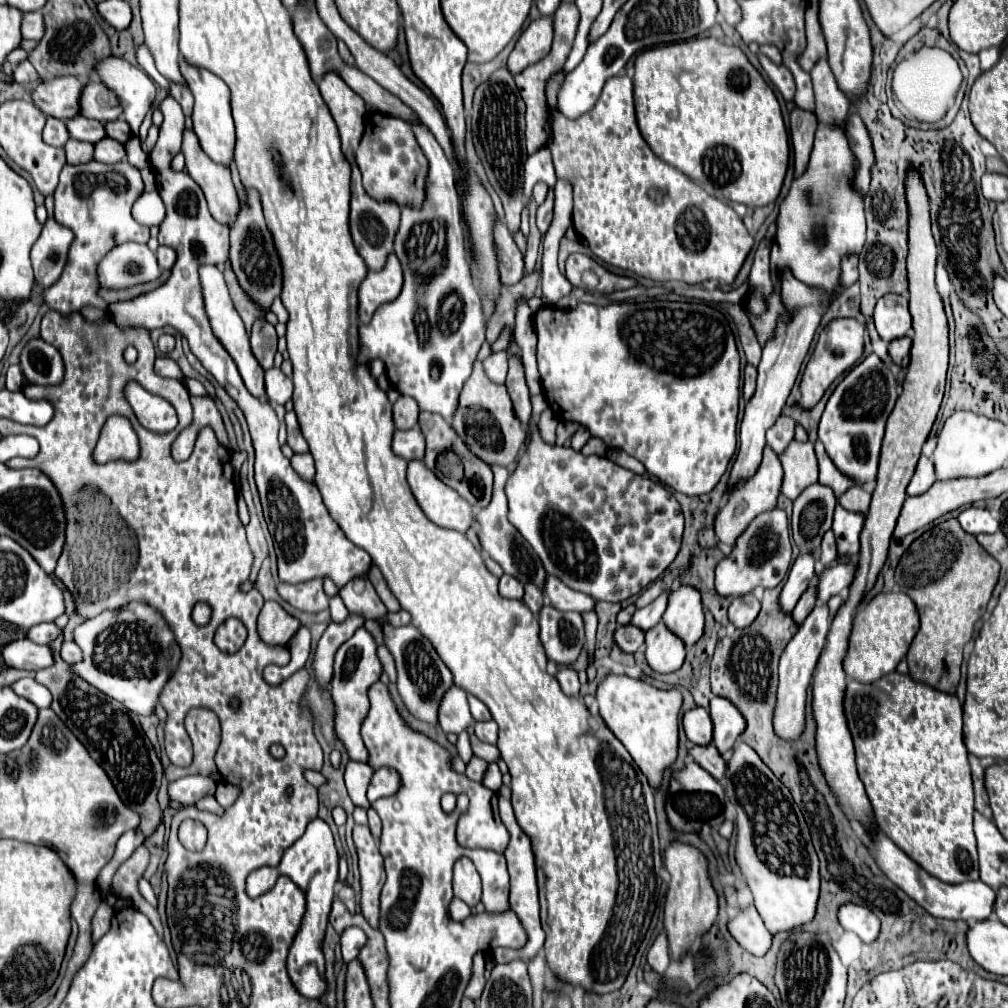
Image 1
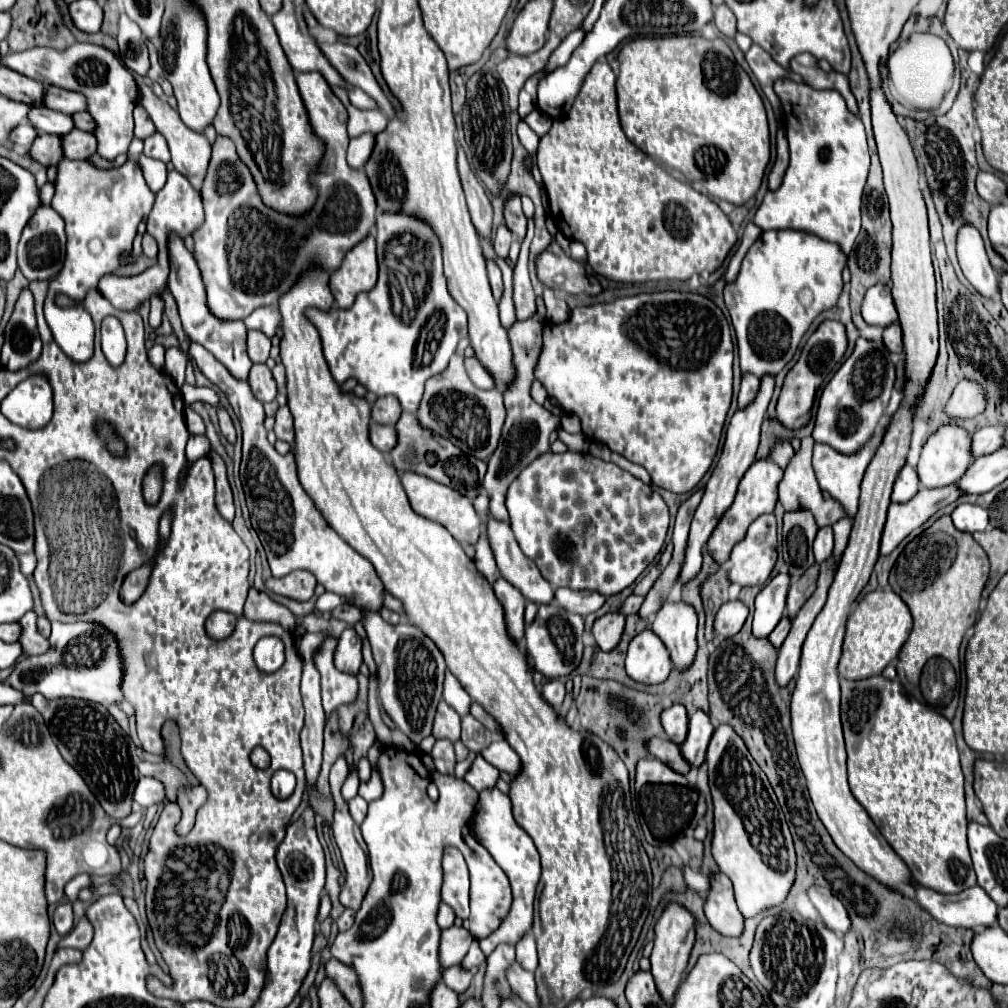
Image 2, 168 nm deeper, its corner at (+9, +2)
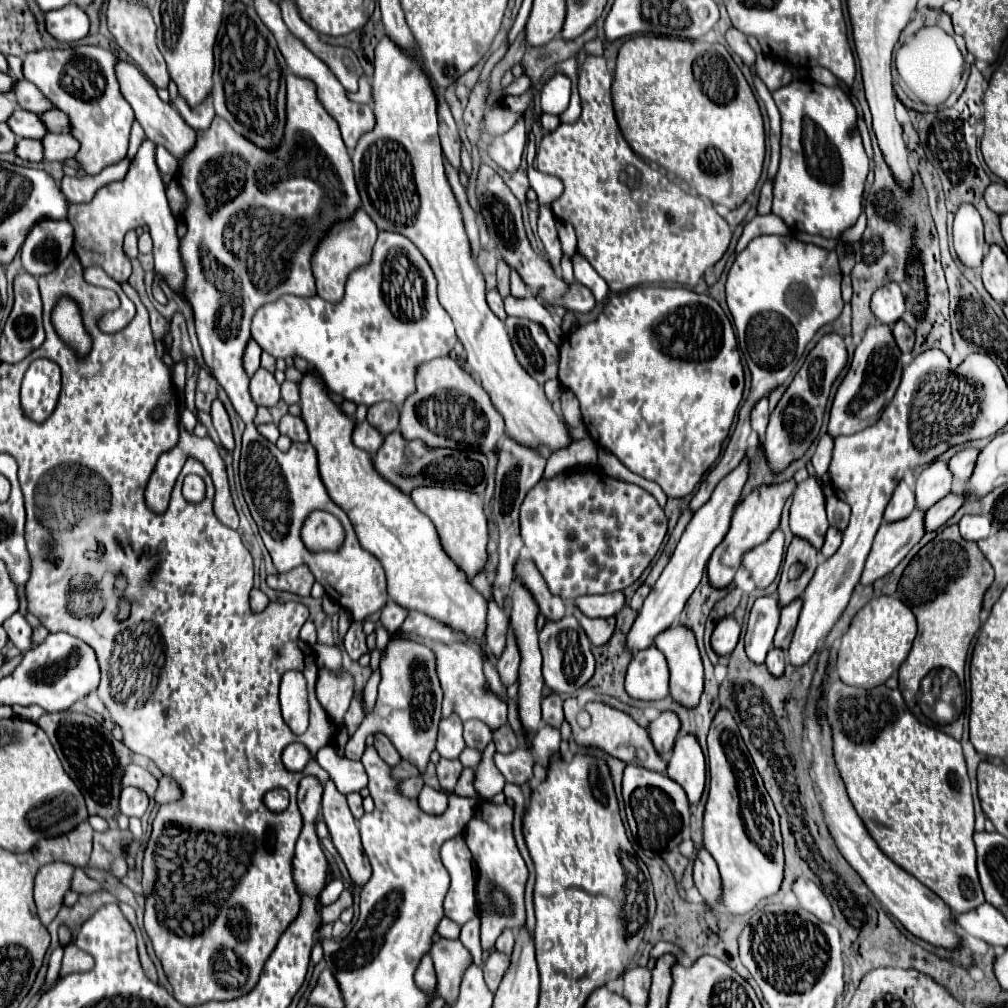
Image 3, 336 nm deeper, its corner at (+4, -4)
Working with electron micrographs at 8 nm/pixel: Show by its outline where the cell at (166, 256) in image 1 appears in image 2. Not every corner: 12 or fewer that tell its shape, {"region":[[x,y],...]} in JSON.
{"region":[[146,231],[142,251],[146,257],[158,255],[156,239]]}

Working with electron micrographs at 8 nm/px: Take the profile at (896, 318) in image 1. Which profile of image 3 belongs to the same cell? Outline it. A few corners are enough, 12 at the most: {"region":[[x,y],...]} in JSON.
{"region":[[887,283],[871,299],[875,319],[893,325],[907,311],[899,285]]}

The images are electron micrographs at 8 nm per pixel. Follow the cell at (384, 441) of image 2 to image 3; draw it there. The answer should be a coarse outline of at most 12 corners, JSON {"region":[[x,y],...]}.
{"region":[[359,423],[353,443],[371,455],[383,435],[369,423]]}

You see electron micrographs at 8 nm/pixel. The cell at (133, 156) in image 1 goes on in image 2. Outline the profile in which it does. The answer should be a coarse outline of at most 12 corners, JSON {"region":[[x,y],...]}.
{"region":[[32,47],[2,65],[86,95],[98,153],[134,139],[138,85],[106,47]]}

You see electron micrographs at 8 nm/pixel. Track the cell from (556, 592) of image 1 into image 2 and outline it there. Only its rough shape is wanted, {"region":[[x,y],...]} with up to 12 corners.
{"region":[[556,589],[556,601],[570,613],[598,611],[606,597],[598,591]]}

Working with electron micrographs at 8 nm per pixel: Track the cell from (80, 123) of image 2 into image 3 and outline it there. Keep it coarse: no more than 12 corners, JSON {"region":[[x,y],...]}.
{"region":[[59,109],[41,119],[51,133],[71,133],[69,117]]}

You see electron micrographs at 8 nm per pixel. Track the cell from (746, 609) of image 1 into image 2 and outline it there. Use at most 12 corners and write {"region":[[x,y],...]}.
{"region":[[728,601],[718,609],[714,633],[730,639],[742,629],[748,607]]}

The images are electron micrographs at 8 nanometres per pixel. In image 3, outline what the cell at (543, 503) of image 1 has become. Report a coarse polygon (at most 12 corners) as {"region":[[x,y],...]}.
{"region":[[597,465],[541,479],[527,555],[571,601],[633,585],[667,517]]}

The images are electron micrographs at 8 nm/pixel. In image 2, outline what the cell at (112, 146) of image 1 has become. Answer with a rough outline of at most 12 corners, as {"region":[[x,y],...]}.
{"region":[[72,129],[60,137],[68,159],[88,159],[96,151],[96,137]]}

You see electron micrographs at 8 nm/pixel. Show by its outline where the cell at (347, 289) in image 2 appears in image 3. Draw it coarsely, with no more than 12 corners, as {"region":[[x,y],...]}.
{"region":[[363,209],[335,225],[313,257],[319,297],[343,299],[371,261],[377,233]]}

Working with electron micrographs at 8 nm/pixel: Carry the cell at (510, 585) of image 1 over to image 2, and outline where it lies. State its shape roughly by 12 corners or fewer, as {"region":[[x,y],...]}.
{"region":[[502,577],[494,593],[504,607],[506,631],[524,639],[524,597]]}

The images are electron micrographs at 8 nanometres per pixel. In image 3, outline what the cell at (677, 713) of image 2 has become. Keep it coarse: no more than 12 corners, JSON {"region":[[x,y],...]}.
{"region":[[663,711],[649,735],[663,759],[671,759],[679,735],[677,713]]}

